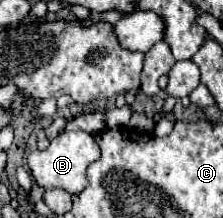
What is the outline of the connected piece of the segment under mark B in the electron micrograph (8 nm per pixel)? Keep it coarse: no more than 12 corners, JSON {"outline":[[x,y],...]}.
{"outline":[[87,131],[61,133],[27,159],[43,189],[81,193],[99,145]]}

